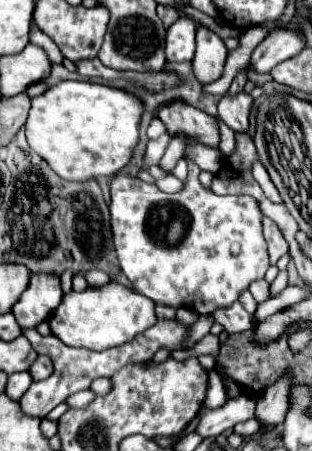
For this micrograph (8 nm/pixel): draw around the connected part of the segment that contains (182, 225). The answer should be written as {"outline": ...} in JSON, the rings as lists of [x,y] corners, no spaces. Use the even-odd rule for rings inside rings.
{"outline":[[[188,161],[188,179],[184,183],[184,187],[178,193],[158,193],[158,189],[154,189],[152,183],[144,183],[138,177],[126,177],[126,175],[116,175],[112,177],[112,185],[110,185],[110,193],[112,193],[112,203],[110,203],[110,215],[112,215],[112,233],[114,233],[114,245],[116,245],[116,253],[120,259],[120,267],[124,271],[124,275],[128,277],[128,281],[134,285],[136,293],[152,299],[158,305],[168,305],[168,307],[188,307],[192,311],[196,311],[198,315],[210,315],[216,309],[224,309],[230,307],[242,291],[248,289],[248,285],[252,281],[264,279],[268,265],[268,251],[266,251],[266,241],[262,237],[262,213],[258,211],[258,205],[254,199],[250,197],[236,197],[236,195],[228,195],[228,197],[220,197],[214,195],[210,189],[204,189],[198,181],[198,165],[194,165],[192,161]]]}

